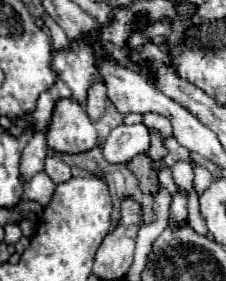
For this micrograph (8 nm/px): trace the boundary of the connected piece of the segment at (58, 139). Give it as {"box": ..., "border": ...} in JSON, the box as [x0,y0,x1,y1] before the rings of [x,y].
{"box":[47,99,97,153],"border":[[[61,99],[55,105],[47,131],[47,147],[57,153],[85,153],[97,145],[97,131],[77,101]]]}

